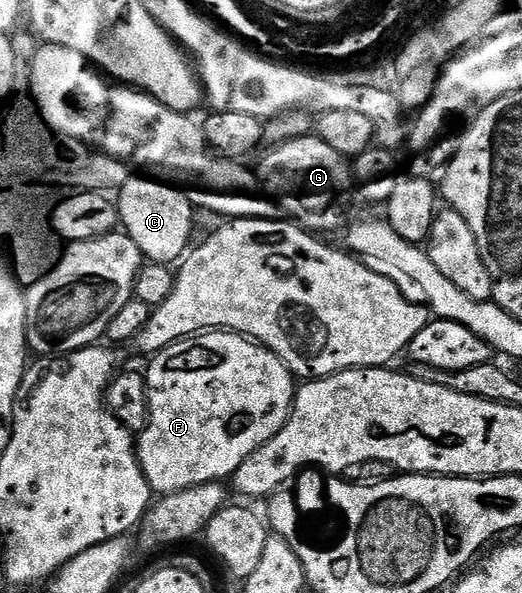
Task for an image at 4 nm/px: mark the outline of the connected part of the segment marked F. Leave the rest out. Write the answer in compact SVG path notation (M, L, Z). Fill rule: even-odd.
M211 329L205 333L192 335L189 339L179 339L177 343L168 345L164 350L159 351L149 360L149 363L150 368L145 368L144 374L150 402L150 424L144 429L142 435L137 436L136 450L138 463L142 467L151 492L157 493L159 496L192 489L196 485L229 480L234 471L240 469L240 465L244 465L244 461L248 457L252 457L252 453L256 453L269 439L276 437L276 433L280 433L280 429L288 421L290 410L294 408L296 379L283 359L276 353L272 353L267 347L262 346L261 343L245 335L235 335L229 329Z

